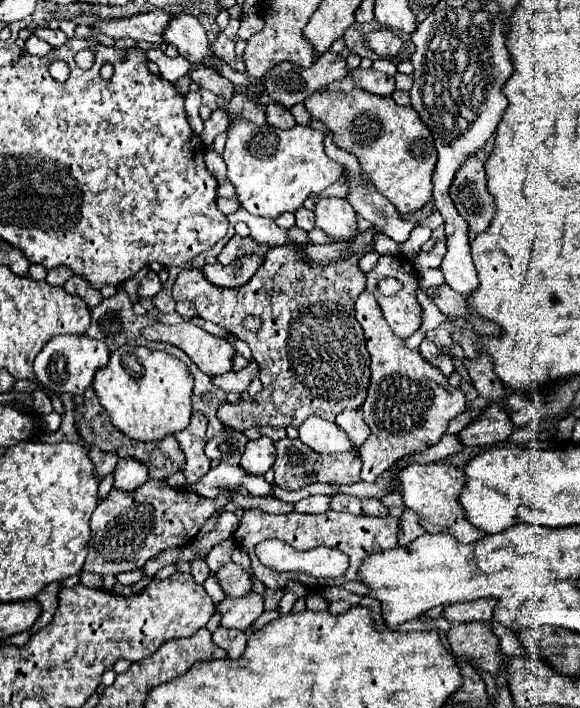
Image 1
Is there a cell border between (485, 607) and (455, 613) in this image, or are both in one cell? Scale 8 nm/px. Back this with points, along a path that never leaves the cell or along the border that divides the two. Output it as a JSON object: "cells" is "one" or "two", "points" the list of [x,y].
{"cells":"one","points":[[470,614]]}

